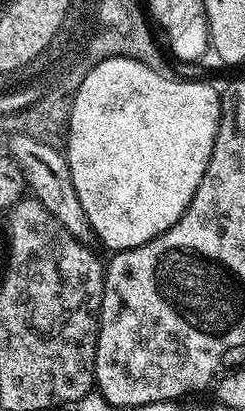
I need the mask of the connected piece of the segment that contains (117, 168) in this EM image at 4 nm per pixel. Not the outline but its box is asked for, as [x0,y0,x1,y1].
[65,58,221,251]

